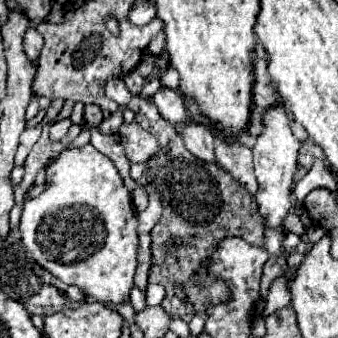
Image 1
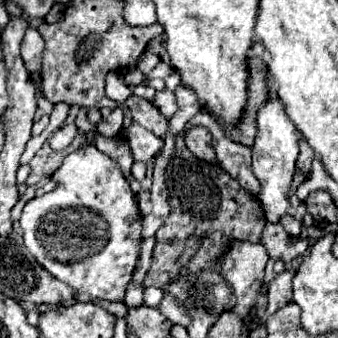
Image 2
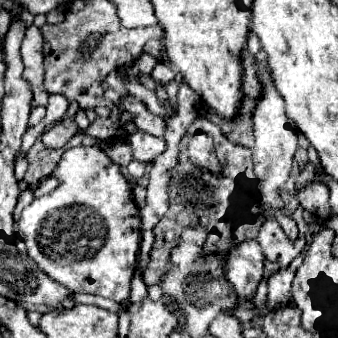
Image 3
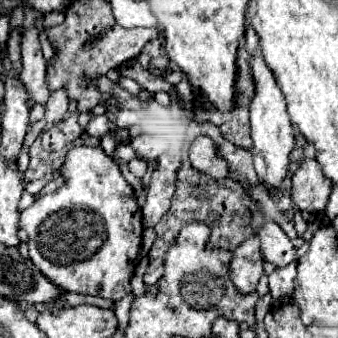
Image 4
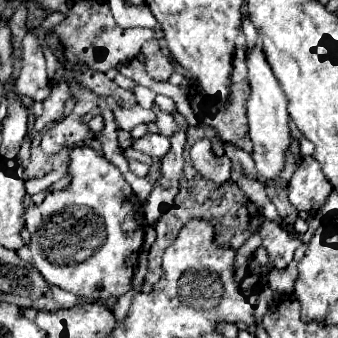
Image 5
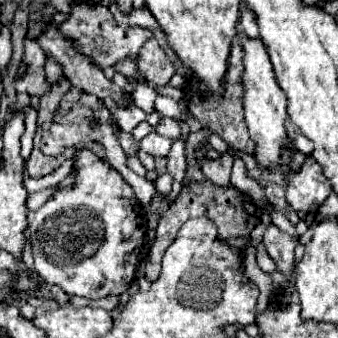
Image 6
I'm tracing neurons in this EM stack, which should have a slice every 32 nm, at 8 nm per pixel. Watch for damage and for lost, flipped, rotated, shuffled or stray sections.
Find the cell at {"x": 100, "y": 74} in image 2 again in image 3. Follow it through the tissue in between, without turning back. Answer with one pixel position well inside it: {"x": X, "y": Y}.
{"x": 91, "y": 42}

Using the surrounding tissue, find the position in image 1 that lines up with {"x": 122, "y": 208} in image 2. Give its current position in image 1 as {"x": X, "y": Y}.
{"x": 117, "y": 203}

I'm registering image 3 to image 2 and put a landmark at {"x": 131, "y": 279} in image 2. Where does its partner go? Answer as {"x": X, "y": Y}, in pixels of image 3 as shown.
{"x": 133, "y": 277}

